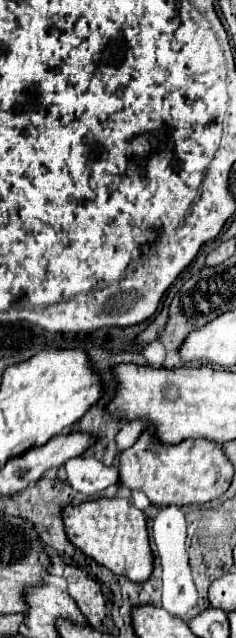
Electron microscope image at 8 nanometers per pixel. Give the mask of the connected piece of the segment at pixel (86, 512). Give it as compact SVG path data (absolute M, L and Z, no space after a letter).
M130 497L98 499L64 509L64 523L68 539L88 557L108 567L116 575L126 575L134 583L144 583L154 571L154 555L148 539L148 525L144 513Z

